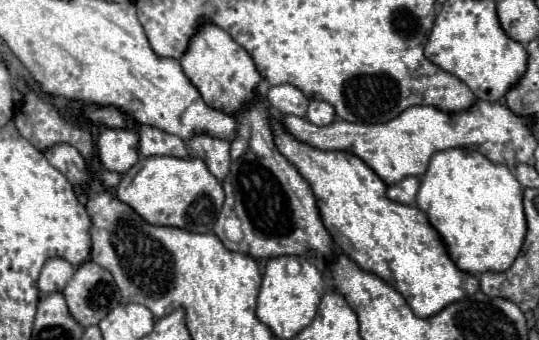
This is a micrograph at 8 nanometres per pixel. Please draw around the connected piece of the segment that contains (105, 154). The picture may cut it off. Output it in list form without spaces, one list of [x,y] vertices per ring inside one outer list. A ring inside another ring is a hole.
[[[106,128],[96,140],[96,148],[100,164],[110,172],[124,174],[138,162],[138,134],[128,128]]]

